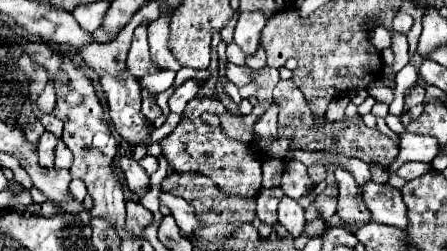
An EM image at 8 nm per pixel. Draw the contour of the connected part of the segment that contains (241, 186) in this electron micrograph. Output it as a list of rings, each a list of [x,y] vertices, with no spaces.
[[[181,117],[179,125],[167,137],[163,137],[159,145],[171,171],[201,173],[209,177],[221,189],[221,193],[253,197],[261,189],[261,159],[257,151],[239,139],[227,137],[221,127],[213,127],[205,123],[201,117]]]

